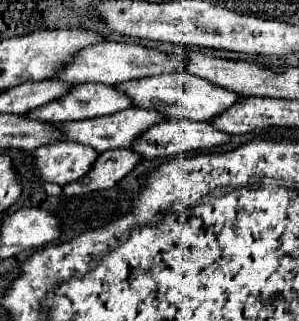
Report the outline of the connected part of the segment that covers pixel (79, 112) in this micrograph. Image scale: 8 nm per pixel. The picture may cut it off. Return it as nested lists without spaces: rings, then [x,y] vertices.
[[[84,83],[76,85],[64,99],[44,105],[32,113],[32,119],[62,123],[62,117],[102,117],[134,107],[132,99],[112,85]]]

